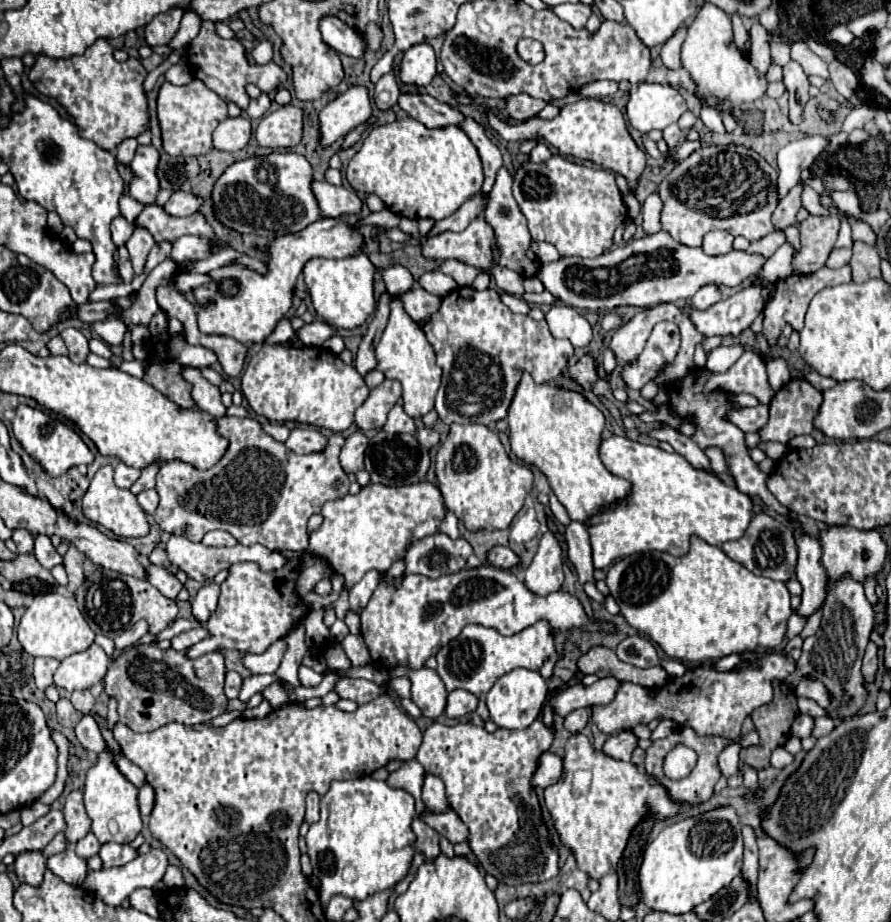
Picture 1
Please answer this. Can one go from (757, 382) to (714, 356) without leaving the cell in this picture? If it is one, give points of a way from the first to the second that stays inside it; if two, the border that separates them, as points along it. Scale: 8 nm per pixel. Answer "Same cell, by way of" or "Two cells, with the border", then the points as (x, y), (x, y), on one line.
Two cells, with the border (711, 372), (726, 373), (726, 371), (730, 369), (730, 367), (732, 367), (732, 365), (744, 354), (745, 350)

